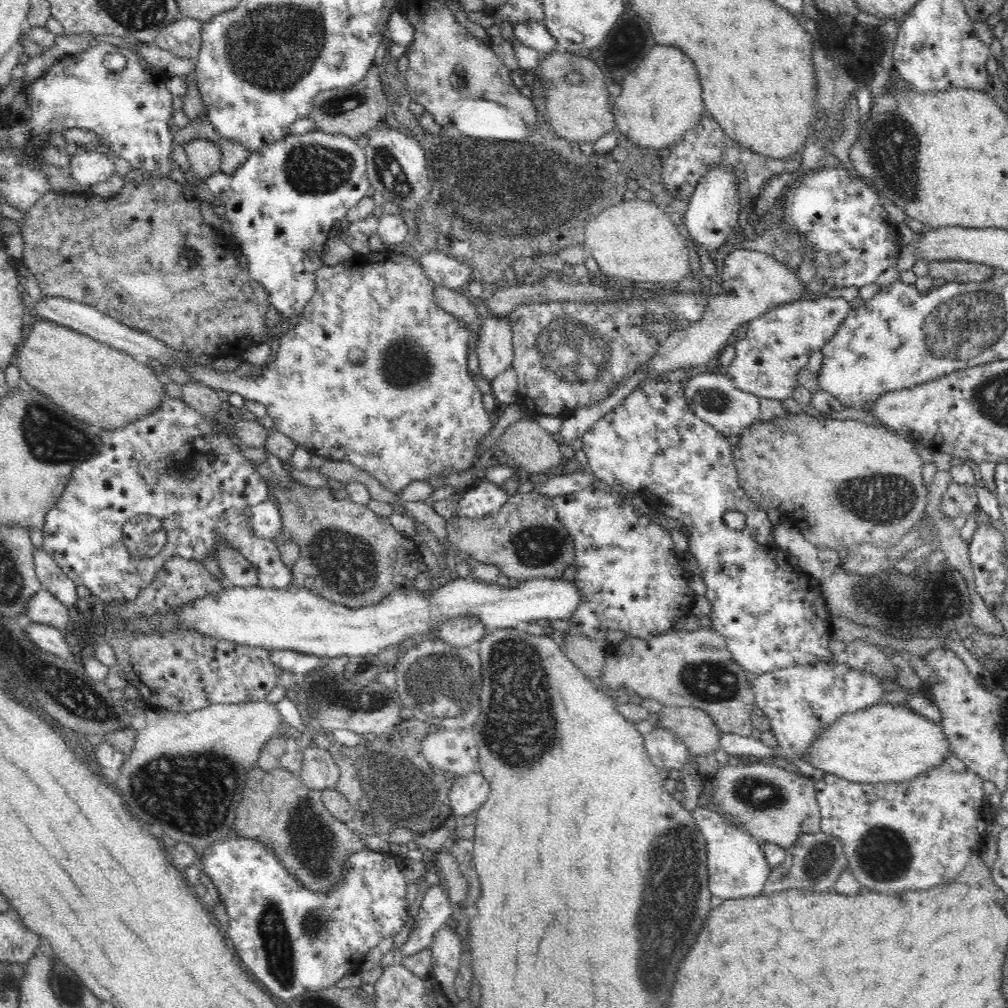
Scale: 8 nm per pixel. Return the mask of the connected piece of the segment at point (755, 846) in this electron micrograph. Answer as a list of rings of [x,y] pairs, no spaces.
[[[698,806],[691,813],[698,830],[706,839],[708,886],[711,895],[724,901],[759,896],[771,870],[764,856],[762,842],[734,822],[726,821],[724,815],[716,813],[714,809]]]

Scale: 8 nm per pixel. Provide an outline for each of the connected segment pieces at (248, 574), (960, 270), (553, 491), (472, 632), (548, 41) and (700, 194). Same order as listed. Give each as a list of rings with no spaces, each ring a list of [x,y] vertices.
[[[226,541],[216,543],[215,556],[229,585],[244,588],[259,585],[256,568],[240,551],[226,544]]]
[[[931,260],[928,266],[929,276],[944,278],[947,282],[979,283],[996,274],[991,266],[966,260]]]
[[[589,471],[568,473],[554,476],[538,486],[534,486],[533,490],[552,499],[555,496],[572,494],[572,492],[592,487],[594,480],[596,480],[595,475]]]
[[[459,617],[451,619],[442,627],[438,628],[435,636],[456,648],[475,647],[479,640],[484,638],[488,629],[470,617]]]
[[[537,20],[530,22],[520,22],[514,26],[514,36],[524,46],[533,48],[540,55],[540,60],[550,56],[560,48],[557,46],[557,40],[549,33],[544,23]]]
[[[714,166],[704,174],[704,179],[697,183],[693,190],[684,222],[698,249],[706,251],[719,265],[719,259],[727,253],[729,241],[734,228],[738,228],[740,208],[740,191],[736,185],[736,176],[726,166]]]

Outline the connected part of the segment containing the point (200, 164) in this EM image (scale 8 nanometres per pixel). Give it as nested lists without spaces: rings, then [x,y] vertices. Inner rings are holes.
[[[198,138],[183,144],[193,167],[194,182],[205,182],[208,176],[220,172],[222,152],[212,140]]]

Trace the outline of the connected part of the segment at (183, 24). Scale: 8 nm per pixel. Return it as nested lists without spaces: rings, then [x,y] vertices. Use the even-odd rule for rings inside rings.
[[[180,17],[160,30],[152,44],[167,50],[180,58],[197,60],[201,45],[201,28],[204,22]]]

